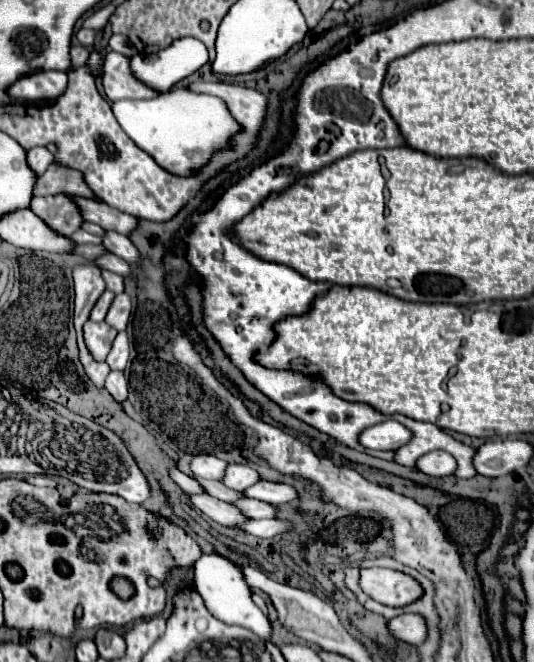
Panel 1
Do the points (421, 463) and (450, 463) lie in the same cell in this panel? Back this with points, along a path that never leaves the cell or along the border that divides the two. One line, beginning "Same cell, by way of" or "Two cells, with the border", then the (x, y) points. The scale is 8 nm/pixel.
Same cell, by way of (440, 472)

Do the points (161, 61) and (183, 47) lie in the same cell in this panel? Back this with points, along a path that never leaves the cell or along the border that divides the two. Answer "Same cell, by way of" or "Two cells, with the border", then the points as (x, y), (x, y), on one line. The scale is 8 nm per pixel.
Same cell, by way of (172, 59)

